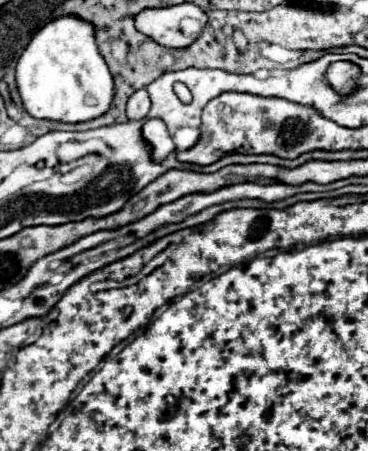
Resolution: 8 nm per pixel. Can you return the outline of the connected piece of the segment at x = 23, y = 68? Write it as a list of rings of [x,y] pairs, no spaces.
[[[75,16],[47,22],[17,62],[17,86],[23,106],[33,118],[85,122],[105,114],[113,98],[113,76],[97,48],[95,26]]]

